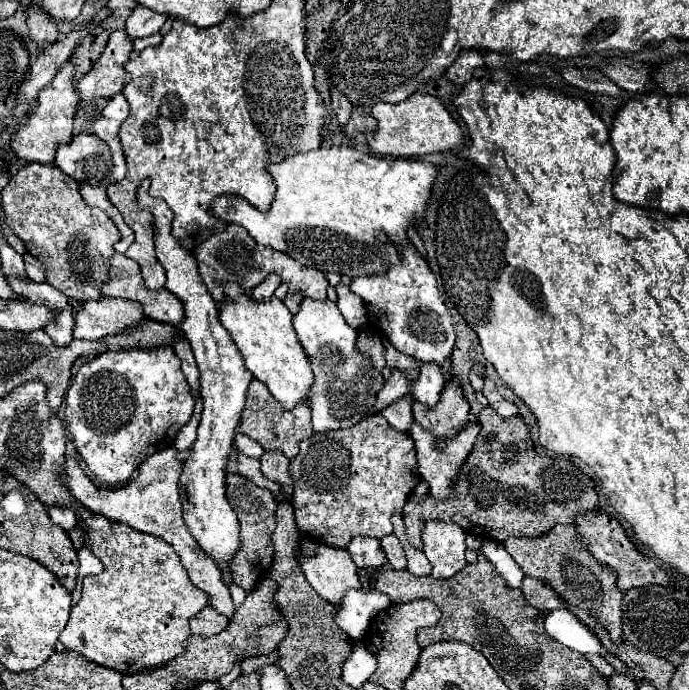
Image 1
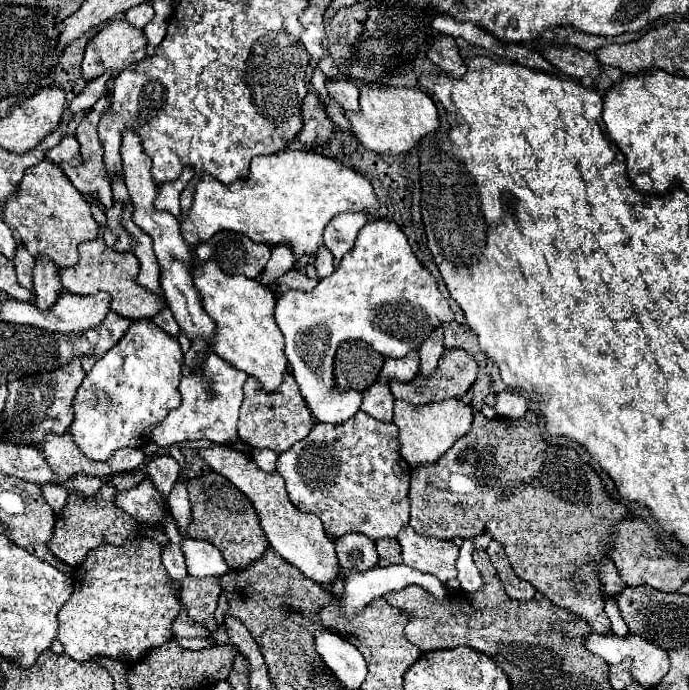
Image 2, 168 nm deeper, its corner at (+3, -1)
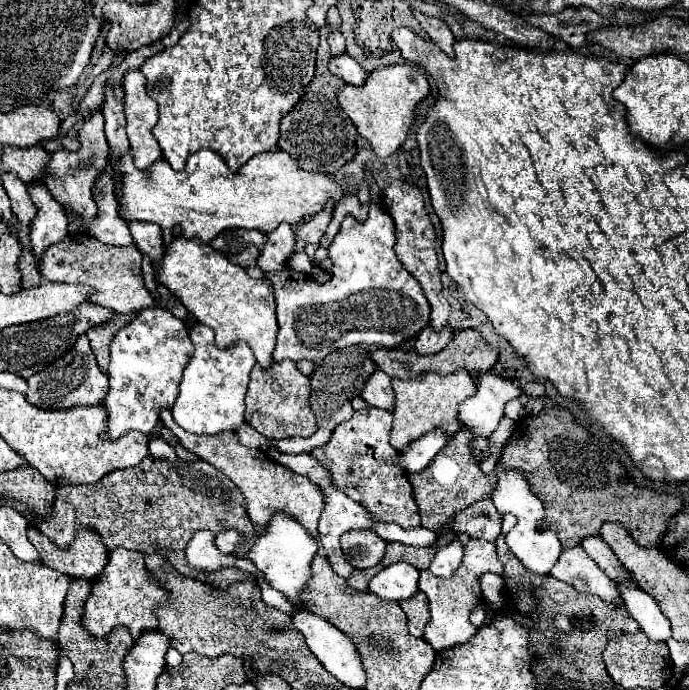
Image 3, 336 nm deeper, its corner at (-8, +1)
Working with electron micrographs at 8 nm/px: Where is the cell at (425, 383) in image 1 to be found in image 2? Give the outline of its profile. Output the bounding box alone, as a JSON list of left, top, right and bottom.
[418,330,444,376]

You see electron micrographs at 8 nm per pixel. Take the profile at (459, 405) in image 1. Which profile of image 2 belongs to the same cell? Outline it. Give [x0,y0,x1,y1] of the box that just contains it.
[390,350,478,406]

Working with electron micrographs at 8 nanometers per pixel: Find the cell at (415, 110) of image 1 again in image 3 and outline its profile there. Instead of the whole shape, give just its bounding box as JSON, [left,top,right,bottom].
[337,64,429,158]

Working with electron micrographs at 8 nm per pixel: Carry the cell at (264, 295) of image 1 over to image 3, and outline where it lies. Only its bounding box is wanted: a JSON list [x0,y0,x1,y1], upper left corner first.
[297,200,335,252]

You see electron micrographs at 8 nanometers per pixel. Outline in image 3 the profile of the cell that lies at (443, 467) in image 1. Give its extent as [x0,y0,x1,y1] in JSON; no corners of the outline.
[391,370,477,450]

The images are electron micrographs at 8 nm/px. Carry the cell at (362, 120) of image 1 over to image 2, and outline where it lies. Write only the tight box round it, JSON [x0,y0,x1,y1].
[326,80,358,112]

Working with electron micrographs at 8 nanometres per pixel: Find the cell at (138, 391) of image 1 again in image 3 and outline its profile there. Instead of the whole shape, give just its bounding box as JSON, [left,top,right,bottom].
[103,306,193,440]

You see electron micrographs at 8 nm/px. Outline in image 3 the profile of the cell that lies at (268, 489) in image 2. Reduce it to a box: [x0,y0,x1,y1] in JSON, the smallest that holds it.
[159,408,323,536]

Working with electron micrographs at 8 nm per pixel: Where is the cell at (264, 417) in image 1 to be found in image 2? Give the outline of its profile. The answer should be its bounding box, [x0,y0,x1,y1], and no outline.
[238,374,312,454]

